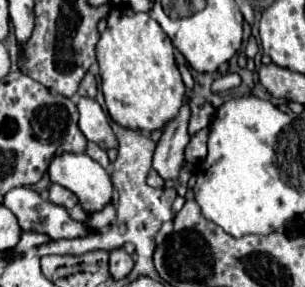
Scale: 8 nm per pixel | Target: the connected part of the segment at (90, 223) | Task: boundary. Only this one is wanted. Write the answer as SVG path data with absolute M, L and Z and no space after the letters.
M109 203L109 205L105 205L101 211L91 213L91 215L89 215L89 219L87 219L85 223L87 223L87 227L89 227L89 229L97 231L97 229L105 229L107 225L111 225L111 221L113 221L113 219L115 219L115 205L113 205L113 203Z

